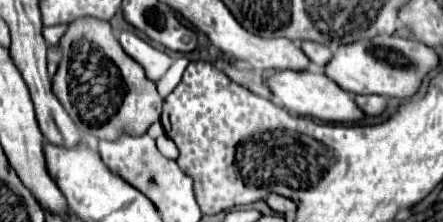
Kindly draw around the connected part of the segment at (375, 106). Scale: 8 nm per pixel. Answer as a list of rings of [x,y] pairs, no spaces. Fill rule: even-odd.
[[[359,95],[355,97],[357,105],[367,113],[367,115],[381,115],[387,109],[387,99],[381,95]]]

